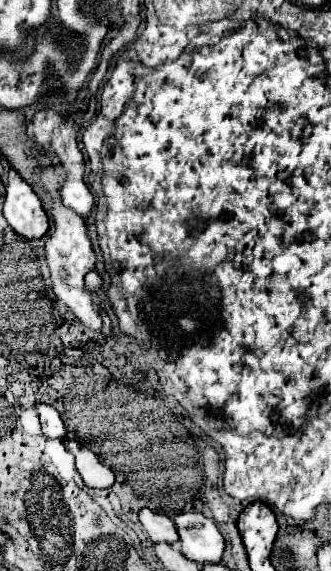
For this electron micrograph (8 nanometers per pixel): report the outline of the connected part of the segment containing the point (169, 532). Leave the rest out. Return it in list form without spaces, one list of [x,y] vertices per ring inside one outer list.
[[[141,509],[139,511],[139,521],[147,529],[147,533],[149,533],[153,543],[169,543],[169,545],[179,543],[175,523],[167,515],[155,513],[151,509]]]

